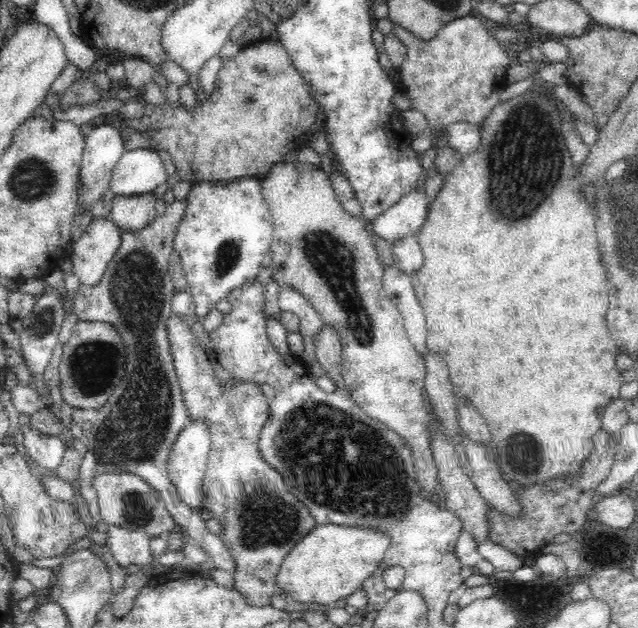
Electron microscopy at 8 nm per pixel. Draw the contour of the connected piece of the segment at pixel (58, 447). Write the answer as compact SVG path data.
M22 421L22 434L24 435L24 445L27 449L26 455L34 461L36 465L57 471L58 465L62 463L64 449L67 440L59 436L42 435L36 430L32 430L32 426L28 426L28 422Z

